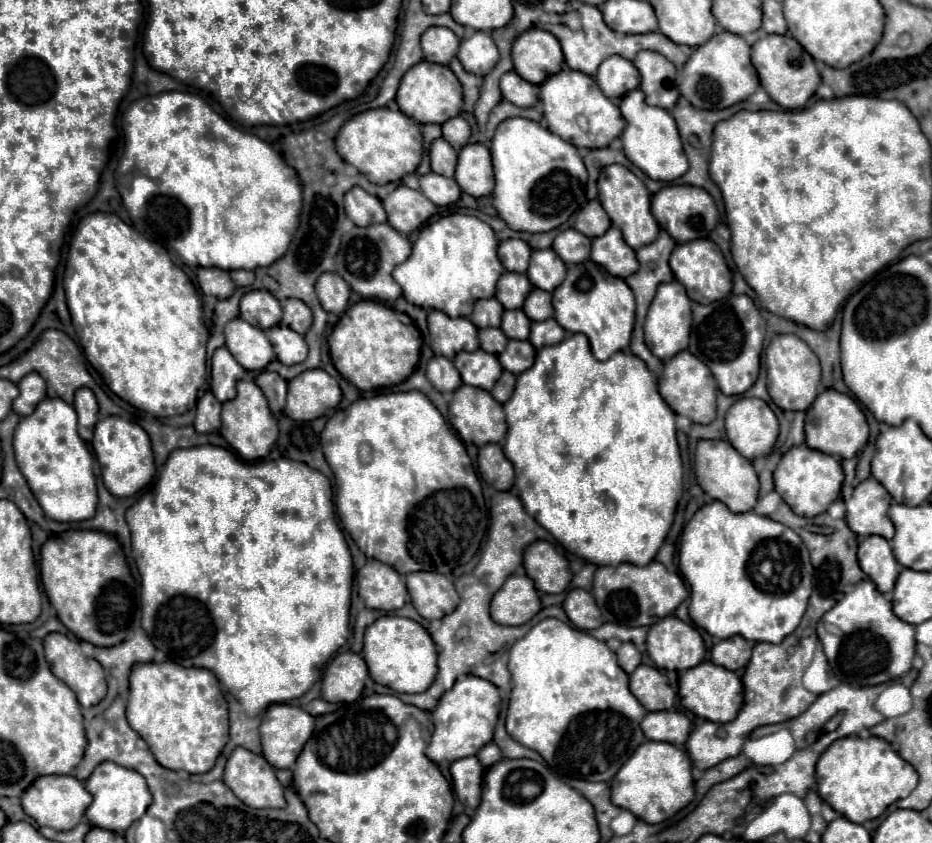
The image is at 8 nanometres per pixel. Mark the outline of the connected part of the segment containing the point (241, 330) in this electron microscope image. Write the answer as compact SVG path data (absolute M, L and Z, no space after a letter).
M235 318L225 326L225 346L237 356L237 362L251 372L263 370L275 358L265 332L241 318Z

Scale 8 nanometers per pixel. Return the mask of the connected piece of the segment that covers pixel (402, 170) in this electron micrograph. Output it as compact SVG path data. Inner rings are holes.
M373 108L355 114L341 126L335 138L335 148L339 156L365 174L369 182L387 184L415 172L423 156L423 138L419 124L409 120L409 116L403 112L391 108Z

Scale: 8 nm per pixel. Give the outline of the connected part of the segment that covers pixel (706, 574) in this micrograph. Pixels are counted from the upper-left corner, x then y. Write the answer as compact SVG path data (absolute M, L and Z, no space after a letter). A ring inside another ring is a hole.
M717 500L699 508L689 520L689 524L683 528L679 548L679 570L691 586L691 620L699 628L721 640L729 636L743 636L745 640L753 642L779 644L799 626L807 608L807 600L811 596L813 566L803 540L781 522L775 522L767 516L759 516L755 512L729 512L729 508L725 508L725 504ZM765 560L773 564L773 578L765 578L759 570L759 564L763 566Z

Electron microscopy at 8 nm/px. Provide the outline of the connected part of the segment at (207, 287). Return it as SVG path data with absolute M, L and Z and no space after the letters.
M199 268L197 282L203 294L209 294L215 298L231 296L235 290L235 282L229 278L229 272L219 268Z

